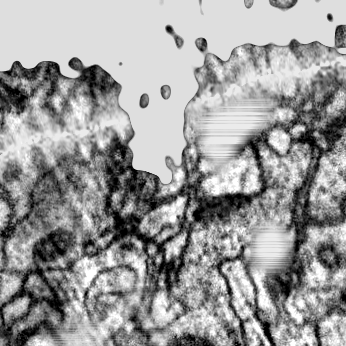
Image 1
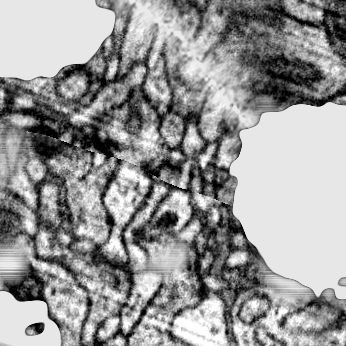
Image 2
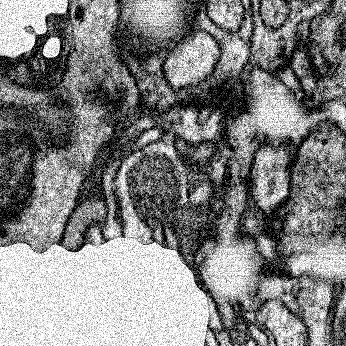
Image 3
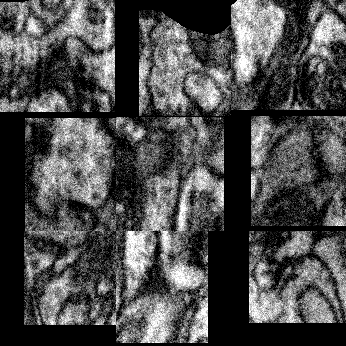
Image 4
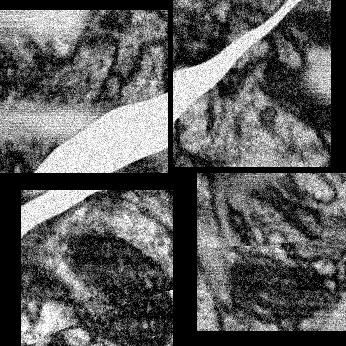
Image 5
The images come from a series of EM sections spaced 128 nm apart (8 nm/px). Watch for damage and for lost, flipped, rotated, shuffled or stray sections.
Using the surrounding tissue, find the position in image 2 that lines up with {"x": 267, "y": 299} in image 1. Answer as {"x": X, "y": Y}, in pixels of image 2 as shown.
{"x": 107, "y": 316}

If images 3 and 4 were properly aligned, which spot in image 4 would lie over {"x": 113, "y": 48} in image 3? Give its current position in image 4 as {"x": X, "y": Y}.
{"x": 250, "y": 68}

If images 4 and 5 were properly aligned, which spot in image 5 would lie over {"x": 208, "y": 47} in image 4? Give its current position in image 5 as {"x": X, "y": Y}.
{"x": 123, "y": 35}

